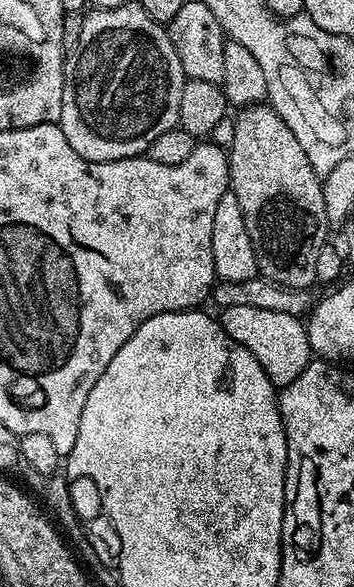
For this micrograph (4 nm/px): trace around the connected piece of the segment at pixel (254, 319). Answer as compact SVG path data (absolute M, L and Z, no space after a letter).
M228 307L221 310L220 324L224 332L244 347L264 367L264 375L275 387L284 387L304 371L312 360L307 326L302 317L284 315L284 311L267 311L260 307Z

